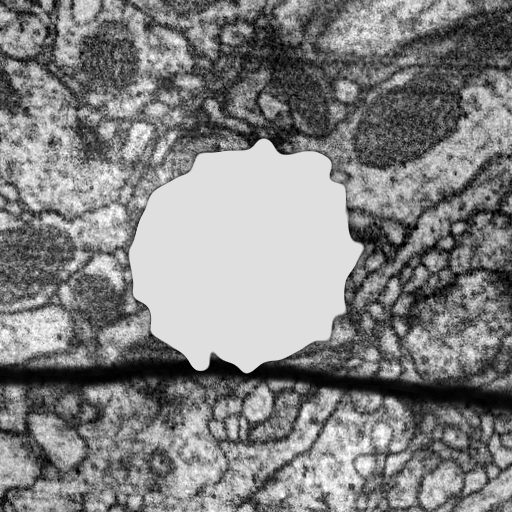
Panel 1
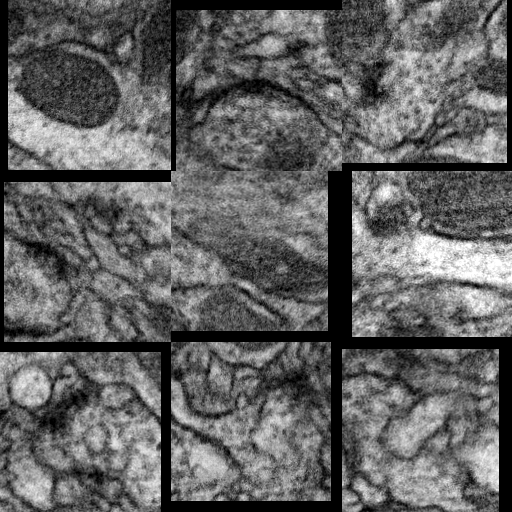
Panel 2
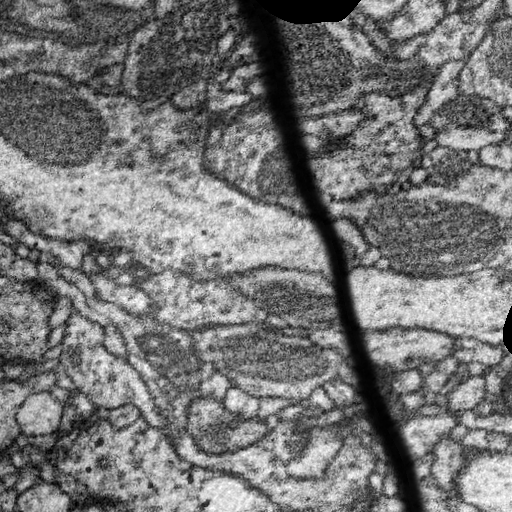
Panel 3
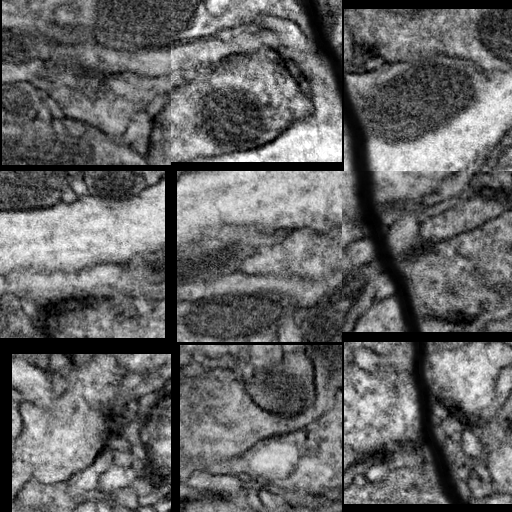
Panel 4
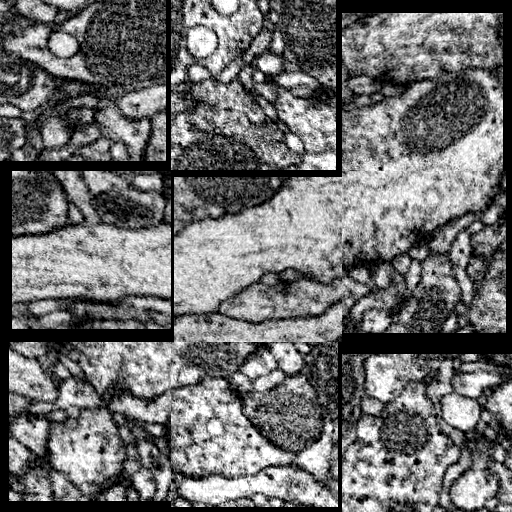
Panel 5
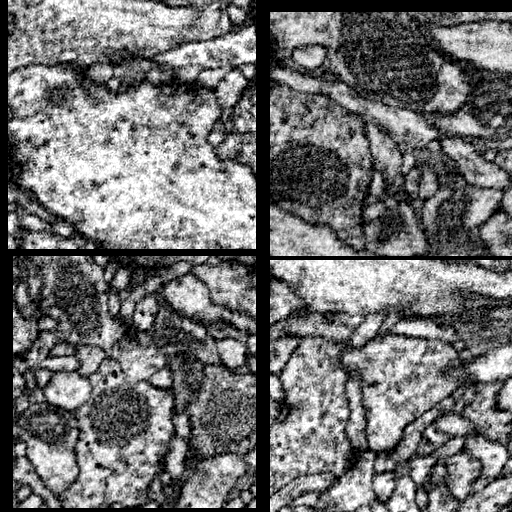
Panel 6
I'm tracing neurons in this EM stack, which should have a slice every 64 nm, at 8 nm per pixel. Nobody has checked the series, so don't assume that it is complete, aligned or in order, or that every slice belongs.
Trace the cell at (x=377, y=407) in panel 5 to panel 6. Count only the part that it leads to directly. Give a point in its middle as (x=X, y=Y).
(x=161, y=380)

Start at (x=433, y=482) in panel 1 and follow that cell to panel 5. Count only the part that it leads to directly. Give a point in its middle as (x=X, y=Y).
(x=470, y=491)

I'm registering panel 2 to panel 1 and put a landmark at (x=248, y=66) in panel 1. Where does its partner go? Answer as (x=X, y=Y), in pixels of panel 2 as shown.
(x=208, y=24)

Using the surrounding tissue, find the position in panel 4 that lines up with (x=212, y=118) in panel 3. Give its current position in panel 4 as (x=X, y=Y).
(x=308, y=69)

